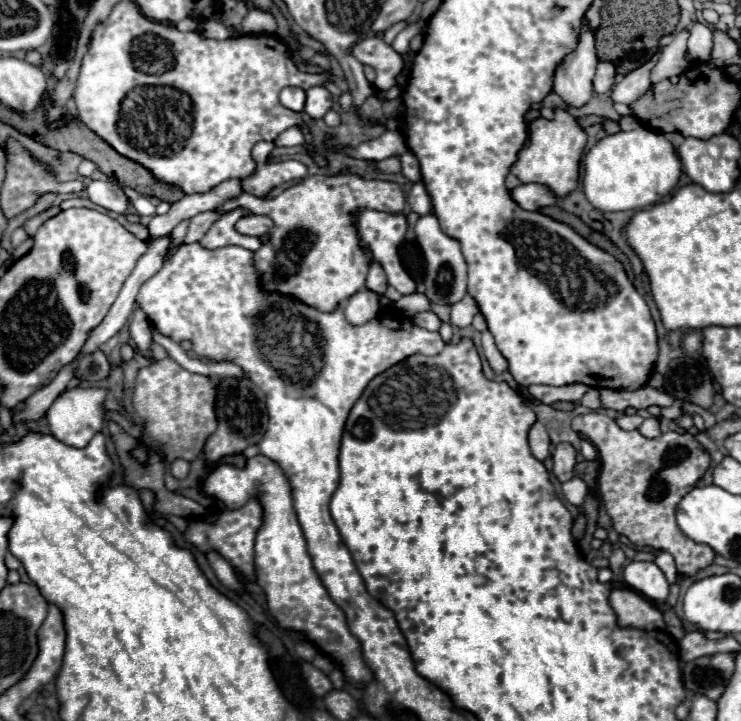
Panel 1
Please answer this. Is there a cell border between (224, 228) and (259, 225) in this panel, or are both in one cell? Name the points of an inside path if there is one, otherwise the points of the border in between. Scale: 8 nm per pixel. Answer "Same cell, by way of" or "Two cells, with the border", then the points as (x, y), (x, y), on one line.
Two cells, with the border (248, 214), (240, 218), (240, 221), (236, 224), (236, 230), (244, 236), (260, 238)

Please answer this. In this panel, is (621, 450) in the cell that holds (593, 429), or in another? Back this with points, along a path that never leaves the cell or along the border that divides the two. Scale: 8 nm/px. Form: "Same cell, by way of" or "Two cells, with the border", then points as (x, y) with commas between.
Same cell, by way of (597, 439)

